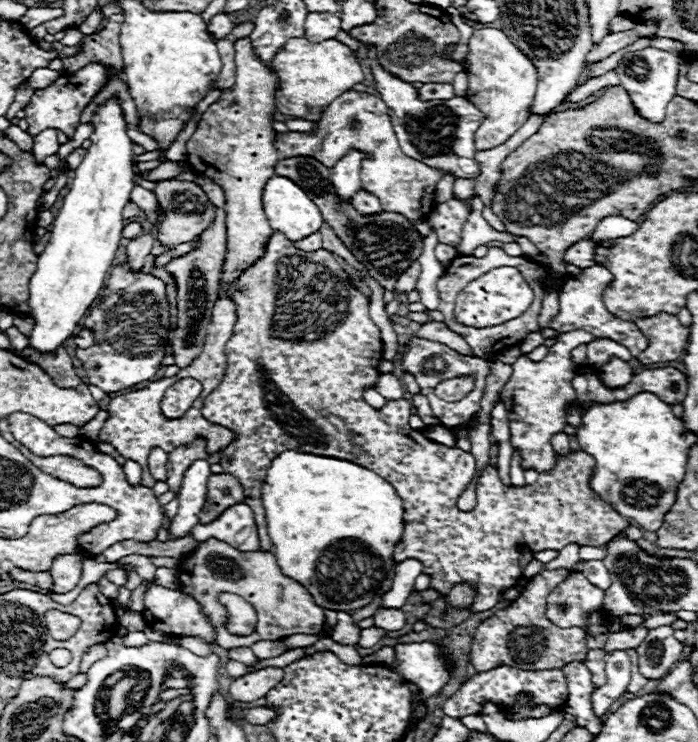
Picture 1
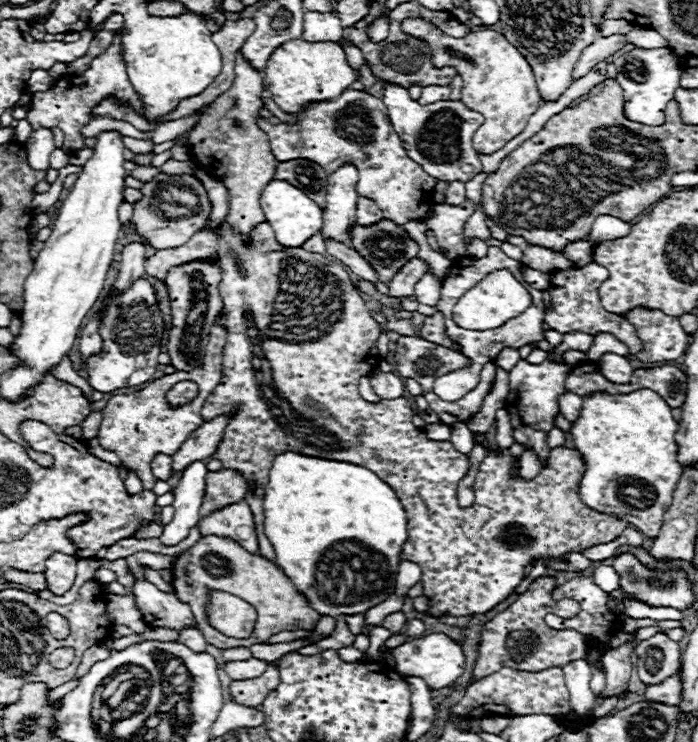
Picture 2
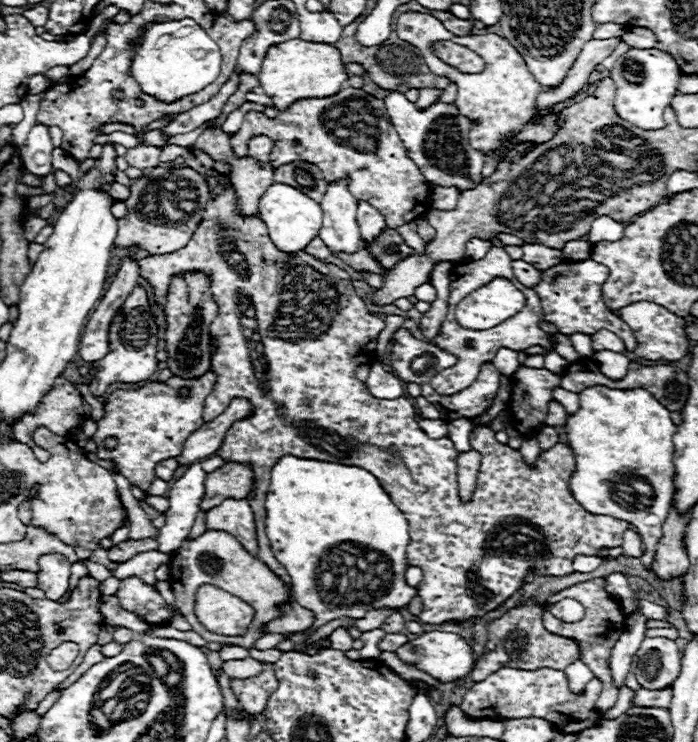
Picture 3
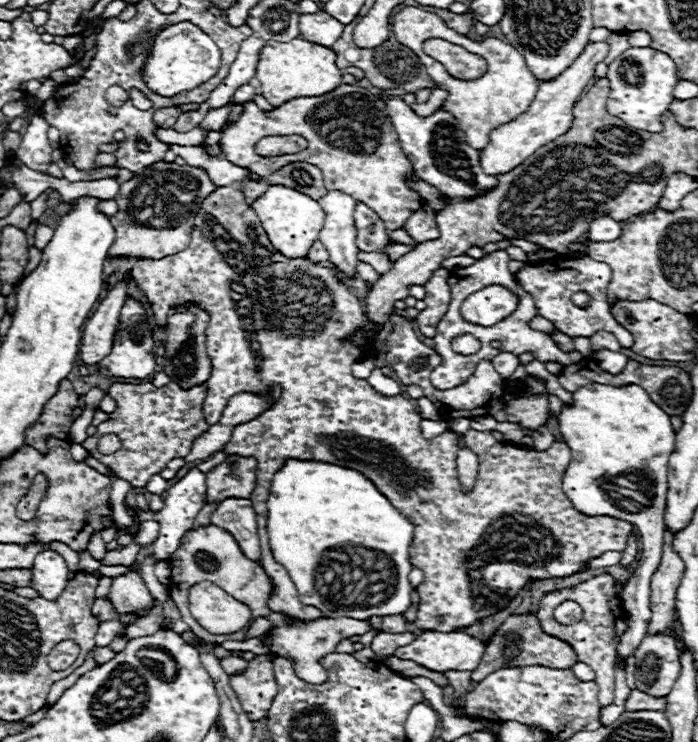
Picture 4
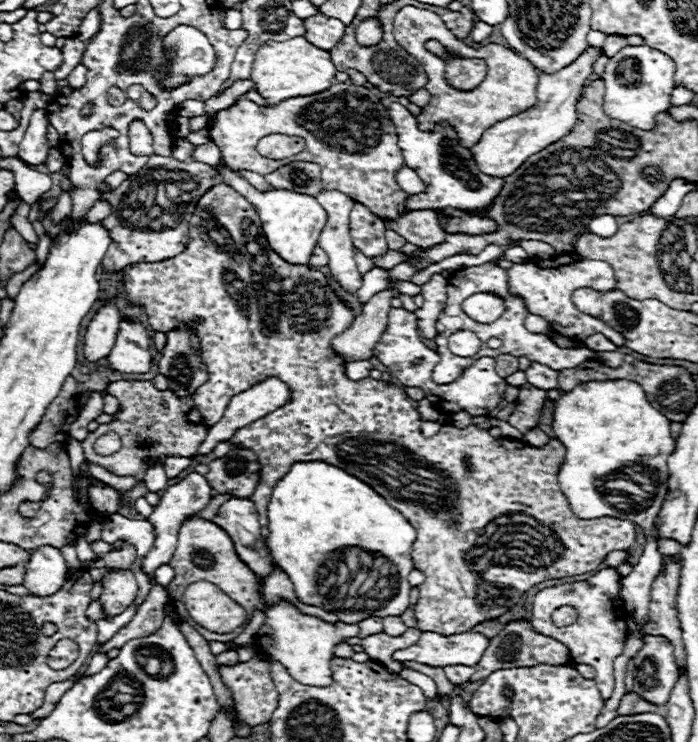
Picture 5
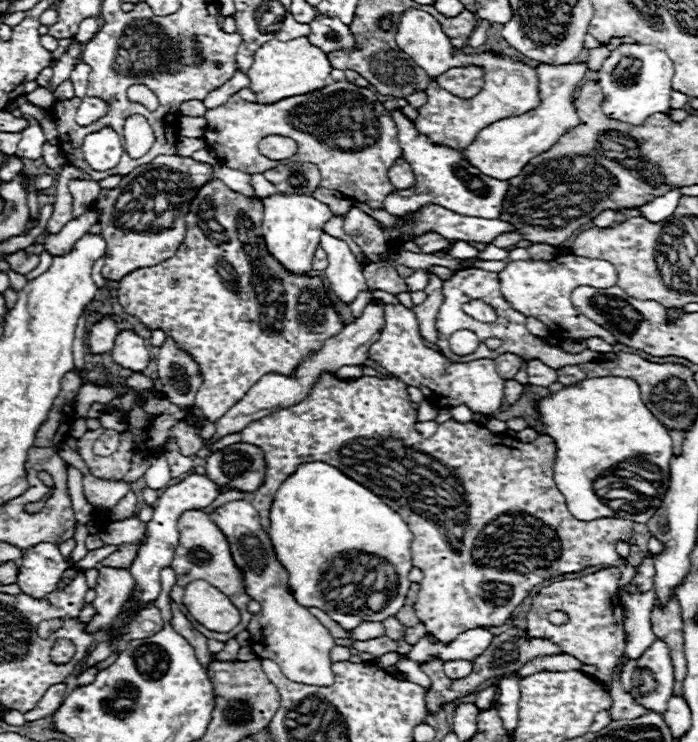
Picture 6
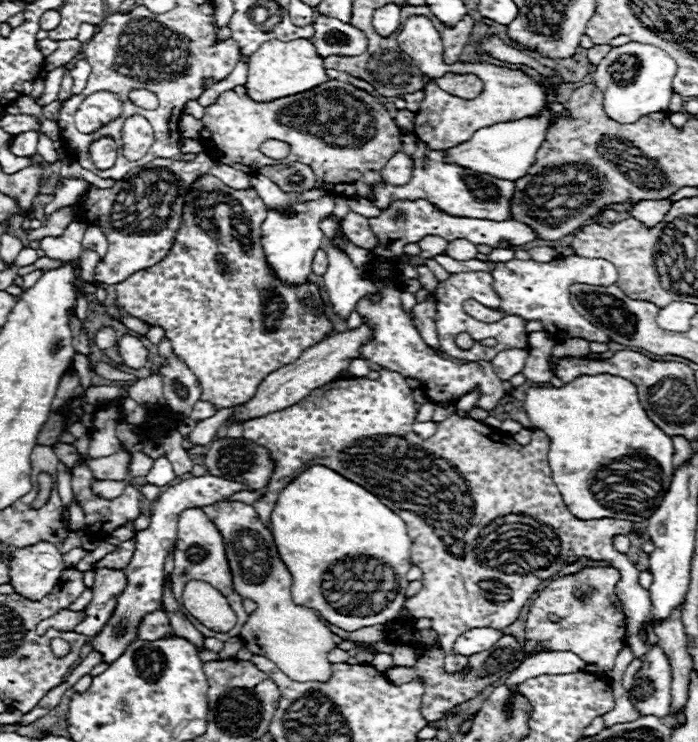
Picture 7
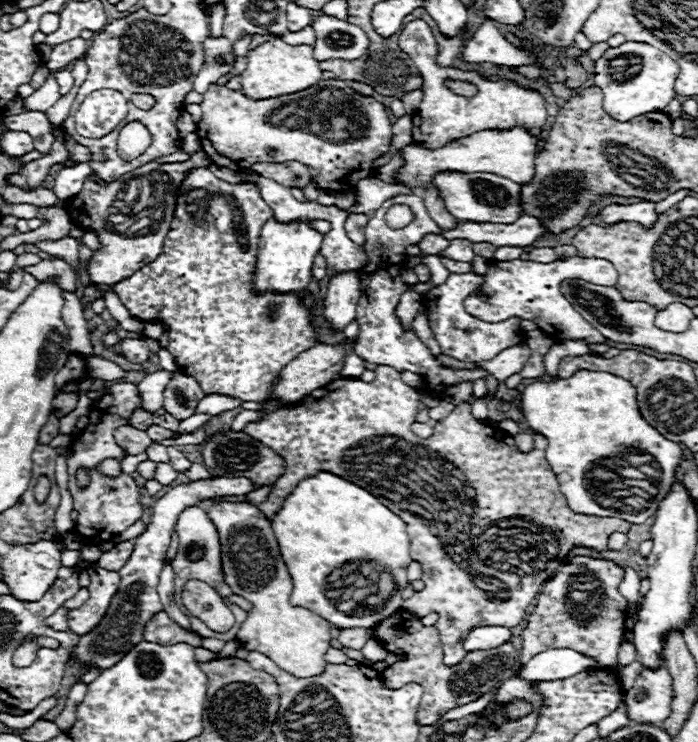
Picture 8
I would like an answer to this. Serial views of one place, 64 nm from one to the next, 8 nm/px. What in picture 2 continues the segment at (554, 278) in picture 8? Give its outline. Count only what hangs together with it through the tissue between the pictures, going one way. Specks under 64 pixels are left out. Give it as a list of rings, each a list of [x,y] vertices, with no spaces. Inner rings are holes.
[[[590,262],[580,268],[568,268],[568,270],[556,274],[554,284],[548,288],[548,294],[552,294],[552,308],[546,310],[544,322],[560,334],[568,334],[568,332],[576,332],[576,330],[586,332],[586,334],[598,334],[600,330],[608,330],[610,334],[616,334],[616,338],[620,338],[630,348],[630,354],[636,354],[642,350],[642,342],[636,336],[634,326],[628,320],[624,320],[622,316],[614,316],[614,314],[606,312],[600,304],[598,288],[604,280],[608,280],[608,270],[596,262]]]

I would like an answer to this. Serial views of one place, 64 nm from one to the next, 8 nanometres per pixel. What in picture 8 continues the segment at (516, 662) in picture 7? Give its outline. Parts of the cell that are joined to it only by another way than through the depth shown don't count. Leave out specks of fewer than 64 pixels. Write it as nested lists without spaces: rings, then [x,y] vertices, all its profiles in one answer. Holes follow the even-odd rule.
[[[404,608],[380,620],[374,626],[374,636],[376,642],[382,644],[382,648],[386,648],[390,654],[400,656],[392,666],[388,666],[382,672],[384,686],[392,690],[406,686],[408,682],[416,682],[422,686],[424,694],[422,694],[420,708],[416,712],[416,722],[420,726],[432,726],[452,708],[478,700],[484,692],[496,688],[502,682],[502,678],[506,678],[508,672],[512,672],[516,662],[516,650],[508,642],[508,646],[500,646],[496,650],[480,650],[480,652],[472,650],[464,656],[460,664],[446,666],[442,662],[442,646],[438,640],[436,626],[424,626],[416,614]]]

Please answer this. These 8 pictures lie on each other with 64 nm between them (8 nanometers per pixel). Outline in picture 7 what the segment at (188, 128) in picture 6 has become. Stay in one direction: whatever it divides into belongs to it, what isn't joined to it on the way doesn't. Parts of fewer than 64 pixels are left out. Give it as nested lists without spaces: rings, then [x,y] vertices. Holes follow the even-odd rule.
[[[190,114],[180,116],[180,134],[182,134],[182,138],[198,138],[200,130],[202,130],[200,120],[194,120]]]

